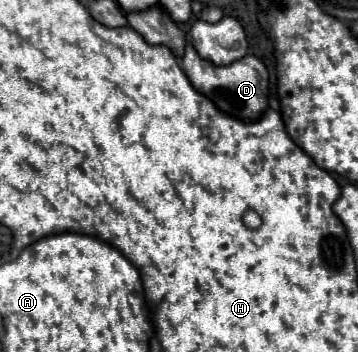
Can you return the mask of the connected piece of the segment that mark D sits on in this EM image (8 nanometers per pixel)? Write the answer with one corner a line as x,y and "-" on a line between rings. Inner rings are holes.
187,42
181,62
183,62
183,70
189,78
189,82
195,86
195,90
199,90
209,100
213,100
223,112
233,114
235,118
241,118
241,120
255,120
267,108
269,74
267,74
265,64
257,56
245,56
245,58
233,62
233,64
217,66
209,60
203,60
195,52
193,44

